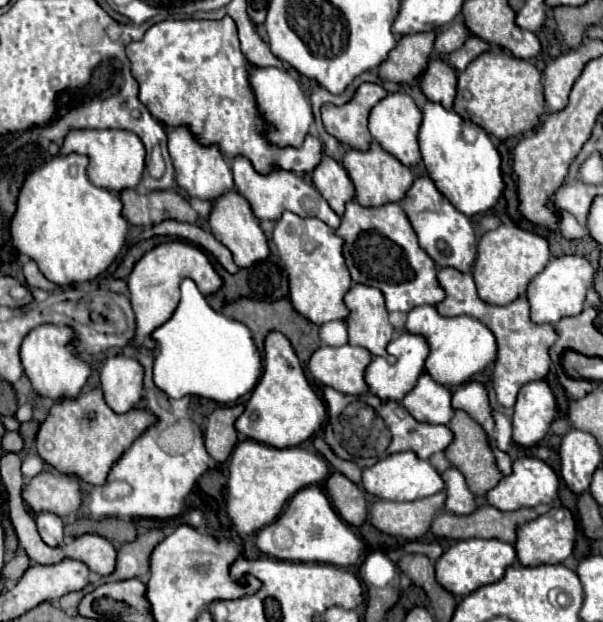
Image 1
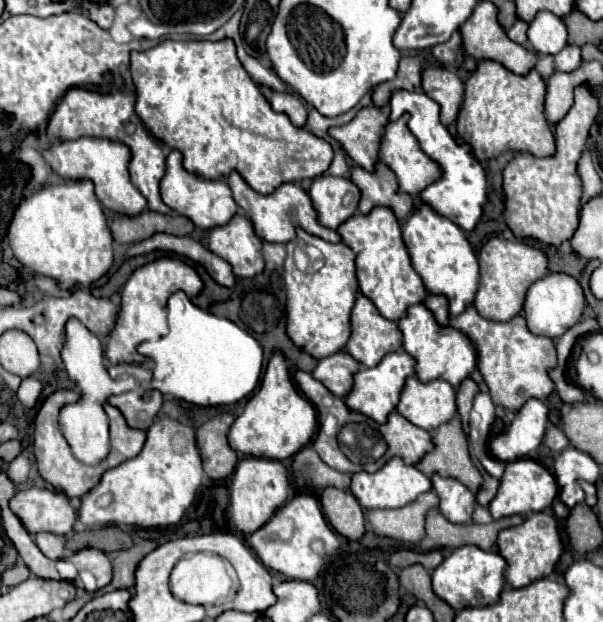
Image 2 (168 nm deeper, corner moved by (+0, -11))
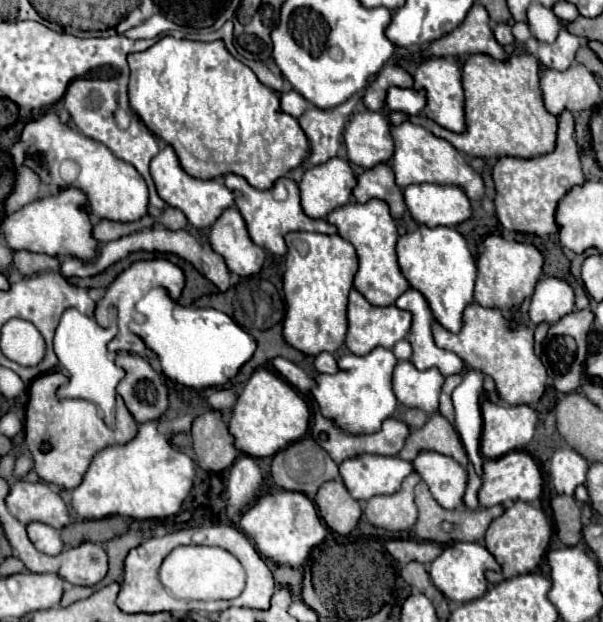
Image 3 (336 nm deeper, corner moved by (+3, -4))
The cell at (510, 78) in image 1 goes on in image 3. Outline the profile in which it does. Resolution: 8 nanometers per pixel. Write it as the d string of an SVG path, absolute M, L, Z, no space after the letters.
M484 53L470 55L462 65L462 87L466 95L464 133L452 133L422 114L409 116L405 113L389 112L388 119L392 125L399 125L406 120L421 125L470 157L488 159L512 155L530 159L546 155L554 151L558 119L550 115L544 107L542 91L538 85L538 71L540 65L534 55L512 55L510 61L496 61Z

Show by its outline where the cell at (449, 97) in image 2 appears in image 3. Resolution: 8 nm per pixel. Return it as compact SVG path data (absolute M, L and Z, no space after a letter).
M438 57L424 61L418 65L414 73L414 89L424 89L428 103L424 109L424 115L438 125L462 133L464 129L464 93L462 93L462 75L460 75L460 66L454 58Z

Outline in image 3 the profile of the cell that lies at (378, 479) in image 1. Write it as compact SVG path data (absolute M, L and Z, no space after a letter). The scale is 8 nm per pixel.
M362 455L346 459L340 465L346 489L358 501L368 501L374 495L396 493L412 471L414 465L410 461L392 455Z

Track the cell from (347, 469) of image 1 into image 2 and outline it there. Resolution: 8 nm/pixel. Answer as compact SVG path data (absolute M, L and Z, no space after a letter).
M305 446L301 448L301 452L297 452L293 456L293 476L295 476L295 484L297 486L315 486L315 488L327 488L327 486L335 486L341 490L347 490L351 484L351 476L337 472L333 468L329 468L313 450L313 446Z

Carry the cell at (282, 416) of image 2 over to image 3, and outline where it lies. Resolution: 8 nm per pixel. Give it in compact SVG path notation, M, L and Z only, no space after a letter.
M262 367L252 373L244 391L240 393L232 417L228 421L234 447L250 457L272 457L278 449L298 441L308 429L310 411L306 401L274 371Z

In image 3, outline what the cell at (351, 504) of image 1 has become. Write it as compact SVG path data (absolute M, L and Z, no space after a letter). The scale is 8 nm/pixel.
M342 481L322 483L314 497L314 503L326 525L340 535L348 535L358 525L358 519L362 515L360 503L352 499Z

